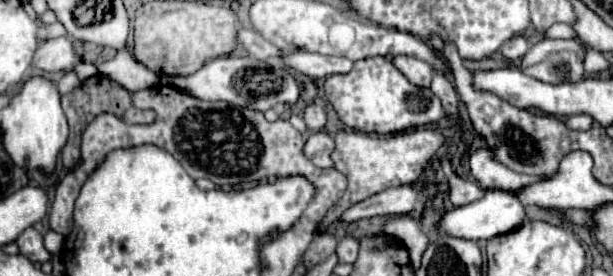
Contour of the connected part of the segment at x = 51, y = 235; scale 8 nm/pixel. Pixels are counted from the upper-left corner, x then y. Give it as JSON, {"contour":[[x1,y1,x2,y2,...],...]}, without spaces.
{"contour":[[49,231,49,233,45,235,45,247,47,247,49,253,59,253,61,245,63,245,63,235,59,235,59,233,55,233,55,231]]}

